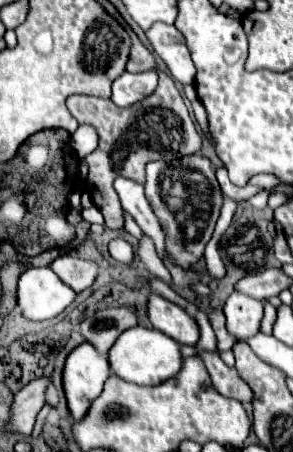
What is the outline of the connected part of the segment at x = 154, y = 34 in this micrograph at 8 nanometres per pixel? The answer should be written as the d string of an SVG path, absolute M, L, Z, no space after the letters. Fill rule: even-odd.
M154 24L146 32L154 52L166 62L170 74L180 84L192 84L194 82L194 62L190 58L190 52L186 48L186 40L182 32L176 26L168 24Z

